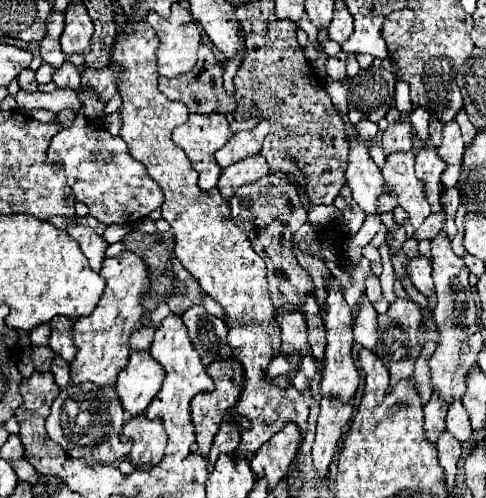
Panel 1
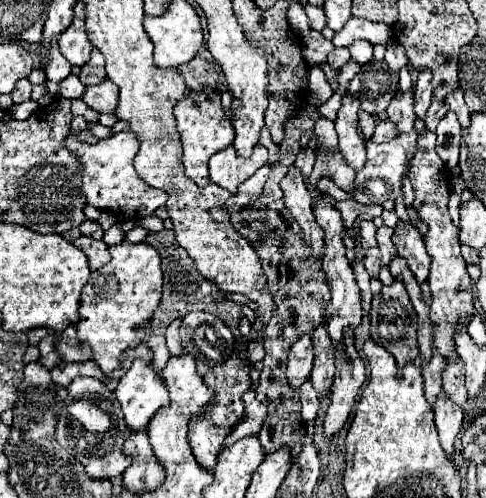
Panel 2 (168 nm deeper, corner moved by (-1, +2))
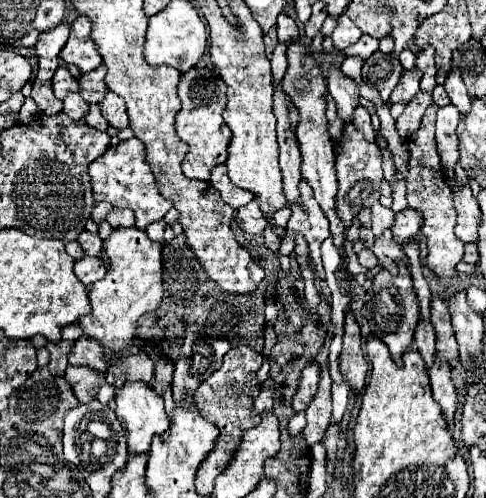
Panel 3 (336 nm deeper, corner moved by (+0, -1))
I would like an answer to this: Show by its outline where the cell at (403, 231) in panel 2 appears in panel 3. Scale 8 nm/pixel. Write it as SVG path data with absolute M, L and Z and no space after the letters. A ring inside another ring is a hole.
M404 209L396 213L396 221L392 225L392 237L398 245L404 245L406 241L416 239L416 235L420 233L420 227L422 227L420 213L414 209Z

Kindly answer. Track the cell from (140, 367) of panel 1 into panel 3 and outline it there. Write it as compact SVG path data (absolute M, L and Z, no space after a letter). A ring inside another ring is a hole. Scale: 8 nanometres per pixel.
M126 381L124 387L116 389L114 401L116 401L116 417L120 419L120 423L126 429L130 451L148 453L150 441L152 441L154 435L168 437L170 421L168 421L168 415L164 411L164 401L148 383L144 383L144 381Z

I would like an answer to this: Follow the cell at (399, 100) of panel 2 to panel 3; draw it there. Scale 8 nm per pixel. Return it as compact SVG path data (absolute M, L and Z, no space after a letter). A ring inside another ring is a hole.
M418 69L404 71L402 79L398 81L396 89L390 95L390 103L410 103L416 97L416 93L420 91L420 87L418 87L420 77L422 77L422 73Z

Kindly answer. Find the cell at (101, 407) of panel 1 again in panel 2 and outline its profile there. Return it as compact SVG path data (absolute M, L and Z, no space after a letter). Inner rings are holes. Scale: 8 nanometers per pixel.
M77 378L77 382L67 390L69 394L55 432L57 442L85 466L85 474L89 474L89 478L111 480L121 476L131 464L131 460L121 452L123 442L131 436L131 430L125 426L125 418L115 394L95 378Z

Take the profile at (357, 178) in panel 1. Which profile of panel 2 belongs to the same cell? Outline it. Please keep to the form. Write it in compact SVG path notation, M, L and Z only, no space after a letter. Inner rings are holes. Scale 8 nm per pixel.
M345 94L341 108L337 110L337 120L335 120L335 130L339 136L339 150L347 158L347 164L351 164L355 170L359 170L359 166L363 166L367 158L363 150L365 140L359 130L357 112L359 112L359 100L351 94Z

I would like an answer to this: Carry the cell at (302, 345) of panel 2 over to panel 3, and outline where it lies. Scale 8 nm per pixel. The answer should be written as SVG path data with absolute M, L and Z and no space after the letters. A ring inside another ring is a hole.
M312 359L306 363L306 367L302 369L302 375L300 375L300 383L298 383L298 389L296 389L296 395L292 399L292 407L296 413L304 411L306 405L310 403L312 395L316 393L318 389L318 379L320 379L320 367L318 363Z

